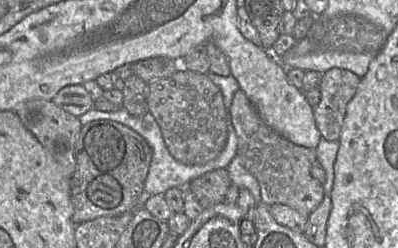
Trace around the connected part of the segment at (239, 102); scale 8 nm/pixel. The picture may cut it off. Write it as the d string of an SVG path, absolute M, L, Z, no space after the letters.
M240 89L234 94L229 113L238 138L237 155L244 168L258 181L261 201L269 206L283 204L301 214L309 215L324 197L322 184L310 173L311 166L316 161L315 149L296 145L274 131L261 119L254 105Z

